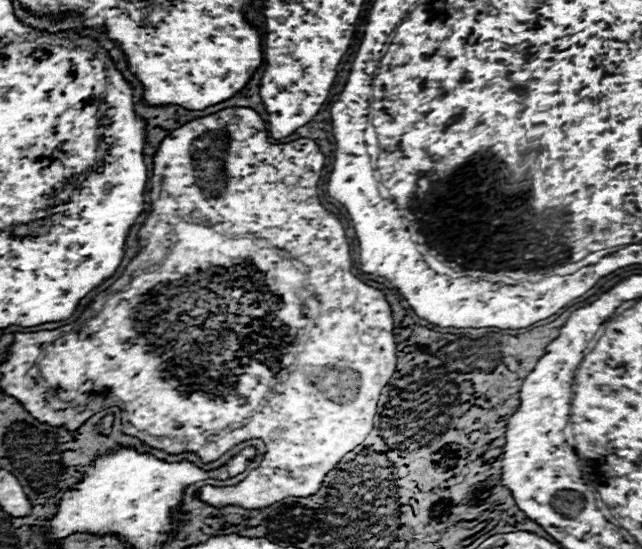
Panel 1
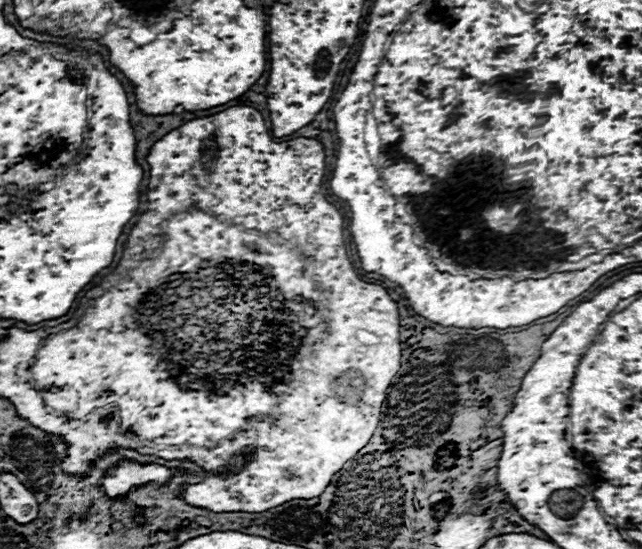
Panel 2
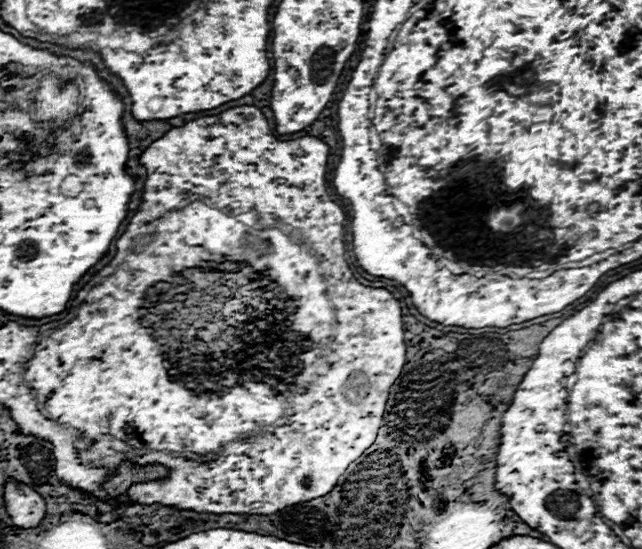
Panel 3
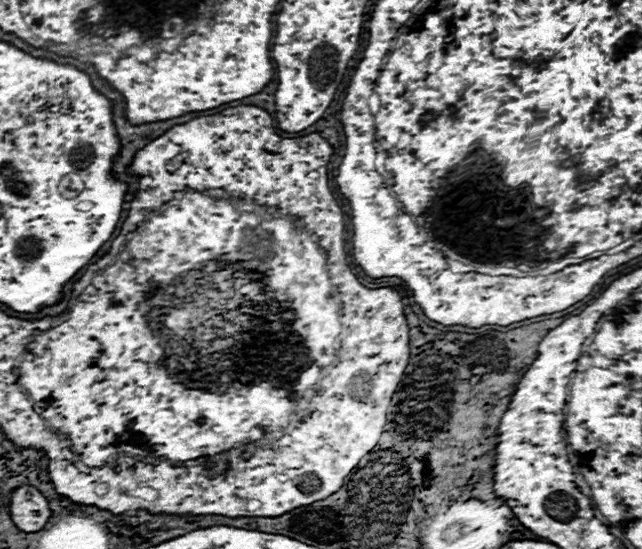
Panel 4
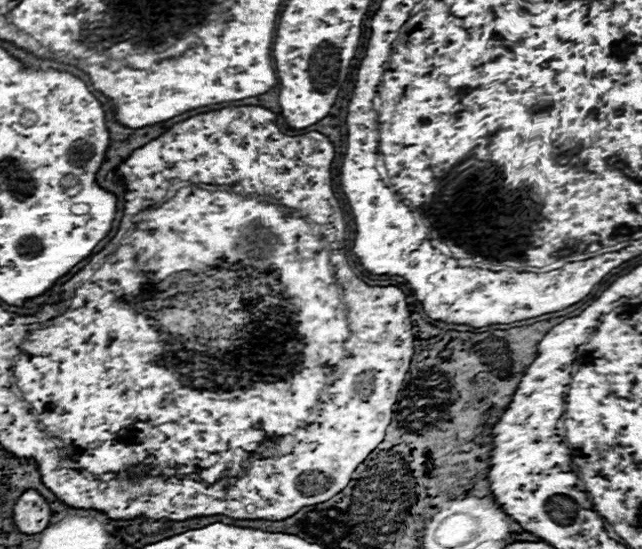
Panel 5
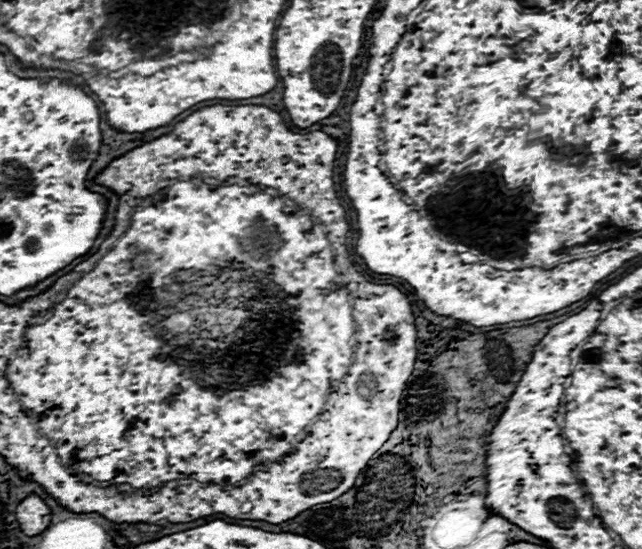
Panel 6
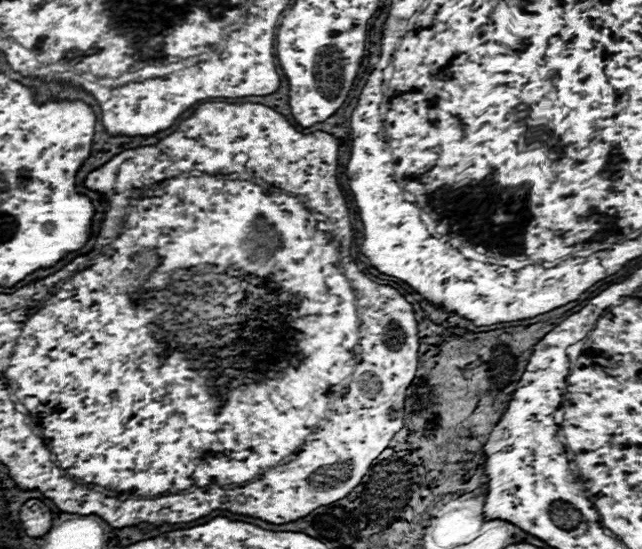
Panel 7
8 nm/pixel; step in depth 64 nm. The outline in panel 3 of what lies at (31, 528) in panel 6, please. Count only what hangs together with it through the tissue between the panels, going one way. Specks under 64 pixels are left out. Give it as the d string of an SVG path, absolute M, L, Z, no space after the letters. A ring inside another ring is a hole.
M10 480L4 488L4 500L6 500L6 512L10 514L12 522L18 528L36 528L46 516L46 502L44 498L32 490L26 484L20 484L18 480Z

